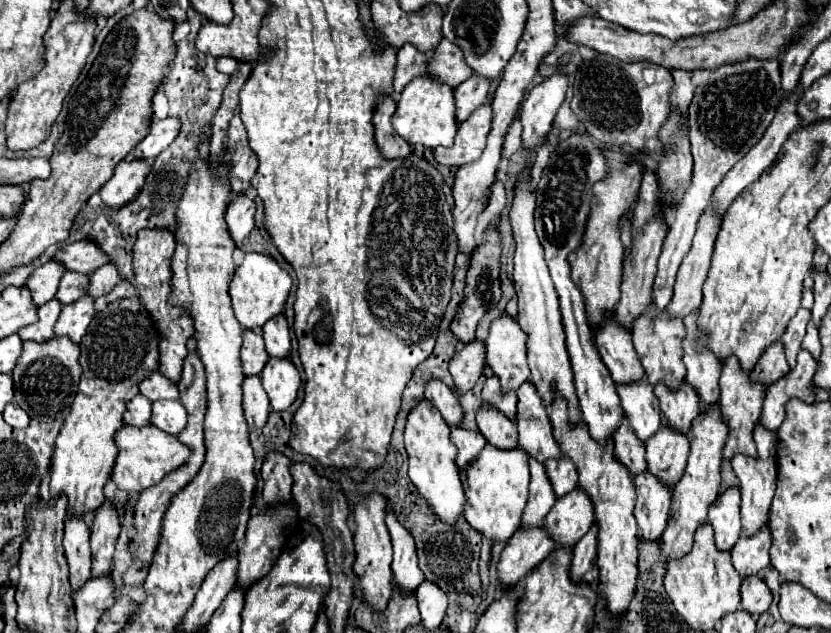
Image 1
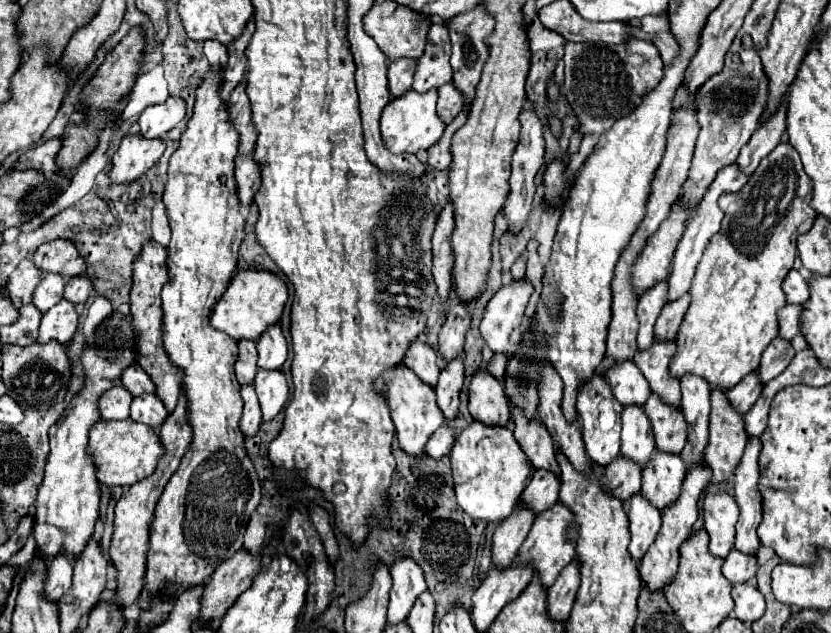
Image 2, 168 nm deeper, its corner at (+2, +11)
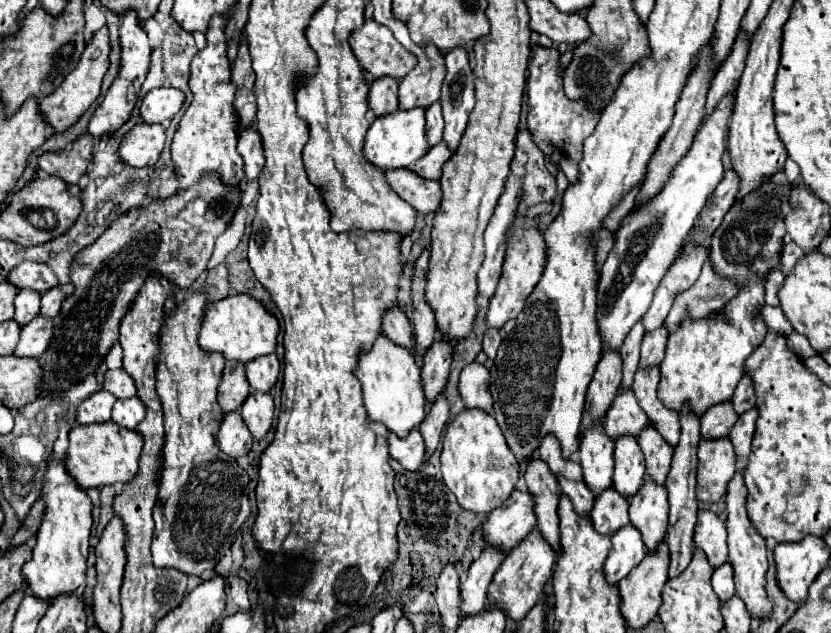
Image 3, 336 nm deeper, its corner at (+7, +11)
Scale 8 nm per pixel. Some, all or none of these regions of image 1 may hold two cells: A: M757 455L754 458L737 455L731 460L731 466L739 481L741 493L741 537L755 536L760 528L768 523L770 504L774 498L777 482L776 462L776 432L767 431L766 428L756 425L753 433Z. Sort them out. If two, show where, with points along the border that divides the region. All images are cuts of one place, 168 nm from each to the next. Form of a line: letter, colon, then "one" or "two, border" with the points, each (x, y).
A: one

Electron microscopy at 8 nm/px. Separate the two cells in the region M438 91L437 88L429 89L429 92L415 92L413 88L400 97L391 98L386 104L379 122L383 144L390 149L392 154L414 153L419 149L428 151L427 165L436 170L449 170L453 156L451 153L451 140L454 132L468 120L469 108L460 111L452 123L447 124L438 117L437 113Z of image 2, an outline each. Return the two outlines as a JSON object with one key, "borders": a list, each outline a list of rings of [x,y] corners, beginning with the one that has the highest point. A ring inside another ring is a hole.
{"borders":[[[[413,88],[400,97],[391,98],[386,104],[379,122],[383,144],[390,149],[392,154],[414,153],[419,149],[428,150],[442,138],[447,123],[444,123],[437,113],[438,91],[437,88],[429,89],[429,92],[415,92]]],[[[466,107],[464,111],[460,111],[458,116],[455,117],[452,123],[447,124],[442,138],[439,139],[434,145],[429,147],[427,165],[436,170],[449,170],[453,156],[451,153],[451,140],[454,132],[468,120],[469,108]]]]}

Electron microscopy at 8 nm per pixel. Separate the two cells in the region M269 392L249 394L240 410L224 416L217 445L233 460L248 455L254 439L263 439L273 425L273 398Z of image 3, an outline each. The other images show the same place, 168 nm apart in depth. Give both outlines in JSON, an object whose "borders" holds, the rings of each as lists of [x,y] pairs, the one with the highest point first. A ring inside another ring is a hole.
{"borders":[[[[269,392],[249,394],[240,407],[240,414],[254,439],[263,439],[273,425],[273,398]]],[[[240,410],[224,416],[219,432],[217,432],[217,445],[221,452],[237,460],[249,454],[253,441],[254,438],[245,426]]]]}

